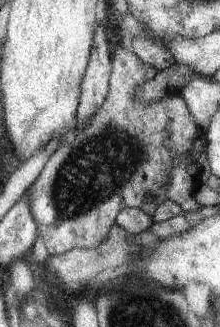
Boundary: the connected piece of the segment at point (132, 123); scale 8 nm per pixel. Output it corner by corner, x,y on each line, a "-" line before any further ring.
120,45
116,47
114,55
111,59
111,73
109,75
109,91
103,102
98,106
96,113
89,119
87,124
82,128
76,128
75,125
68,131
66,139
59,143
56,151
48,156
42,171
38,177
29,185
29,189
24,195
30,196
30,211
35,223
38,224
39,234
45,243
45,251
48,256
61,254
62,252
71,250
72,248
92,249
97,248
111,233
115,230
116,219
120,219
120,211
128,211
128,207
141,209
144,213
152,216
154,209
158,203
170,199
178,204
182,213
185,211
196,211
200,207
199,203
194,198
194,191
198,190
201,184
200,181
200,163
185,164
179,166
176,164
176,159
180,159
180,155
188,155
189,152
196,153
204,143
204,129
200,129
192,119
191,113
188,111
187,103
184,101
179,92
169,92
164,94
156,102
151,104
143,104
135,95
134,88
138,89
137,85
149,80
153,77
154,69
152,66
146,65
143,60
138,59
136,55
122,48

